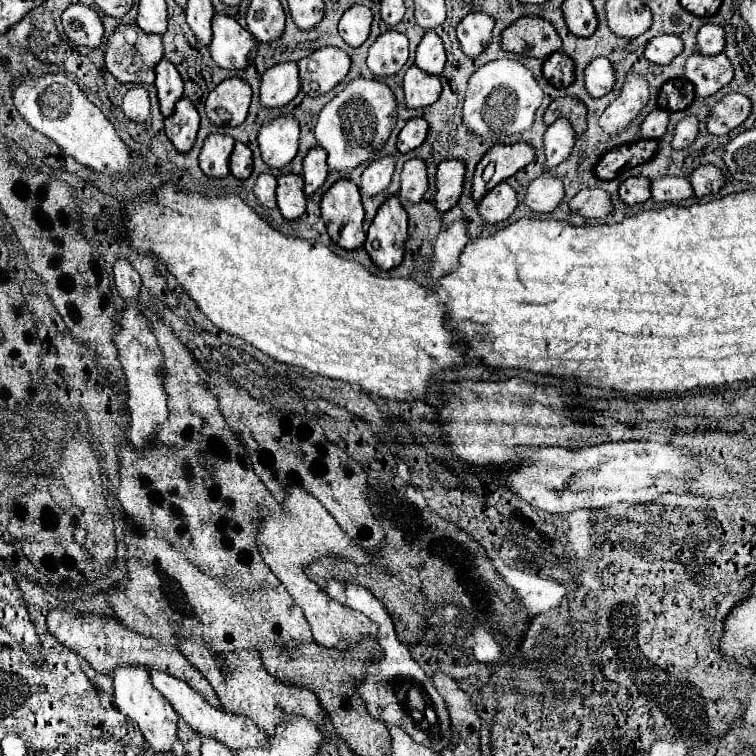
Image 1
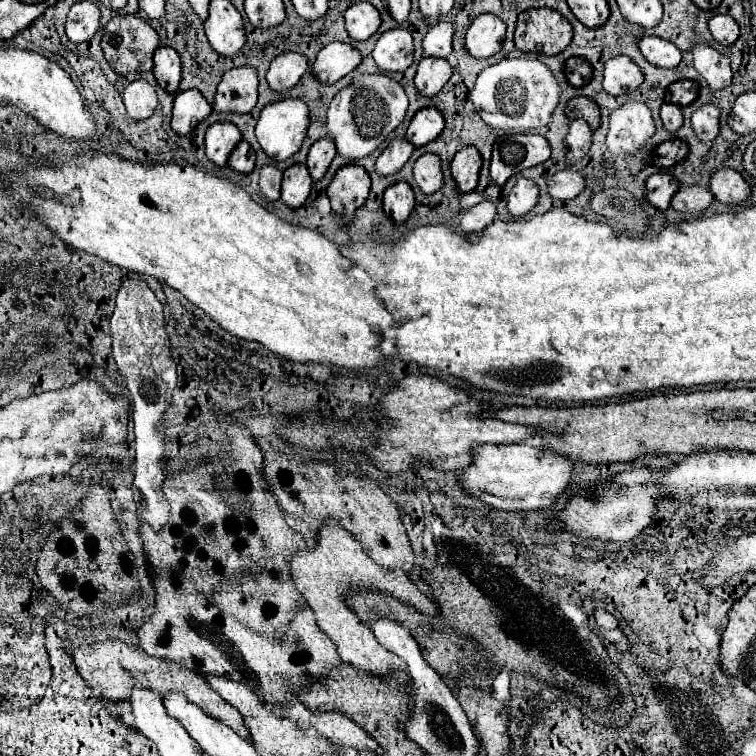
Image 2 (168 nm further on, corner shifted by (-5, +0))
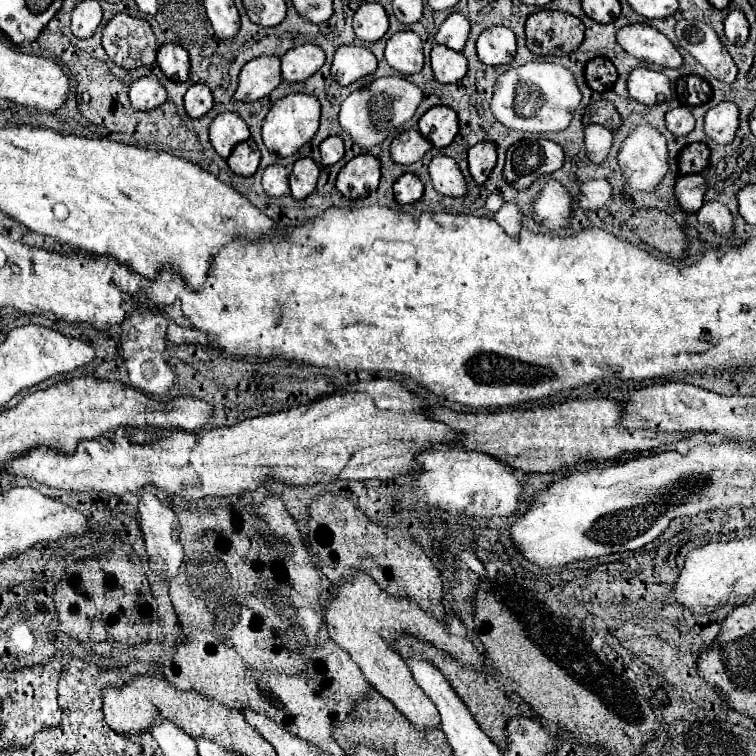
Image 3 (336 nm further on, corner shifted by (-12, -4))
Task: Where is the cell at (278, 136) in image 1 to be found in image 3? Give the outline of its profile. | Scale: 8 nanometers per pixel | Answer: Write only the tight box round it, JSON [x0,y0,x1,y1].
[262,94,320,156]

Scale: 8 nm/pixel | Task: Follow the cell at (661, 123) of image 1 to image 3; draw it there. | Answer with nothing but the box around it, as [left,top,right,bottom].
[666,106,694,136]

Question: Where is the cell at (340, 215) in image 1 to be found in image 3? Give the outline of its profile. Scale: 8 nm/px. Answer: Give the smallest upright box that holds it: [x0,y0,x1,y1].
[336,154,380,198]

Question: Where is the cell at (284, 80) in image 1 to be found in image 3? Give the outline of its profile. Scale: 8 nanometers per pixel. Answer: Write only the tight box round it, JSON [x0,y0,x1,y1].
[282,44,324,82]

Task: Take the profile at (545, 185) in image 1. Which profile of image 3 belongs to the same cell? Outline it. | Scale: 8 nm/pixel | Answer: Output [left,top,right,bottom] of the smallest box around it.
[578,178,612,210]

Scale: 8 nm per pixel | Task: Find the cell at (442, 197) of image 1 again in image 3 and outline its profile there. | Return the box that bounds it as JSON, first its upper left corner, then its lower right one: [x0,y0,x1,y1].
[468,142,496,184]

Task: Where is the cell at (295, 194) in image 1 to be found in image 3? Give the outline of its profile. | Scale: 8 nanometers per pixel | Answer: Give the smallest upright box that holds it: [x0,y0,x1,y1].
[290,158,320,200]

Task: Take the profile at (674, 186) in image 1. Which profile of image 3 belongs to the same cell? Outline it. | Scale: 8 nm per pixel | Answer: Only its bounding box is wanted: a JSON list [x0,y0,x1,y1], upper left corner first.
[698,202,734,236]

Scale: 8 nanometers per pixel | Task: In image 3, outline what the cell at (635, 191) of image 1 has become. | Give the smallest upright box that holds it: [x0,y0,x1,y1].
[676,174,706,212]

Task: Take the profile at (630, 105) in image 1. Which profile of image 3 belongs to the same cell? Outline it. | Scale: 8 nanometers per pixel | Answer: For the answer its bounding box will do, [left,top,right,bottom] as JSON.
[618,126,668,192]

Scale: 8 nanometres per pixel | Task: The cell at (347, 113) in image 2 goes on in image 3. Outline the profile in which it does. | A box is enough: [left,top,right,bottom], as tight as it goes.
[340,76,422,150]

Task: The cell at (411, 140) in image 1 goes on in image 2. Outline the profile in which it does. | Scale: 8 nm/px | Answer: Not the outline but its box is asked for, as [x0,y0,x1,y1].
[407,108,445,148]

